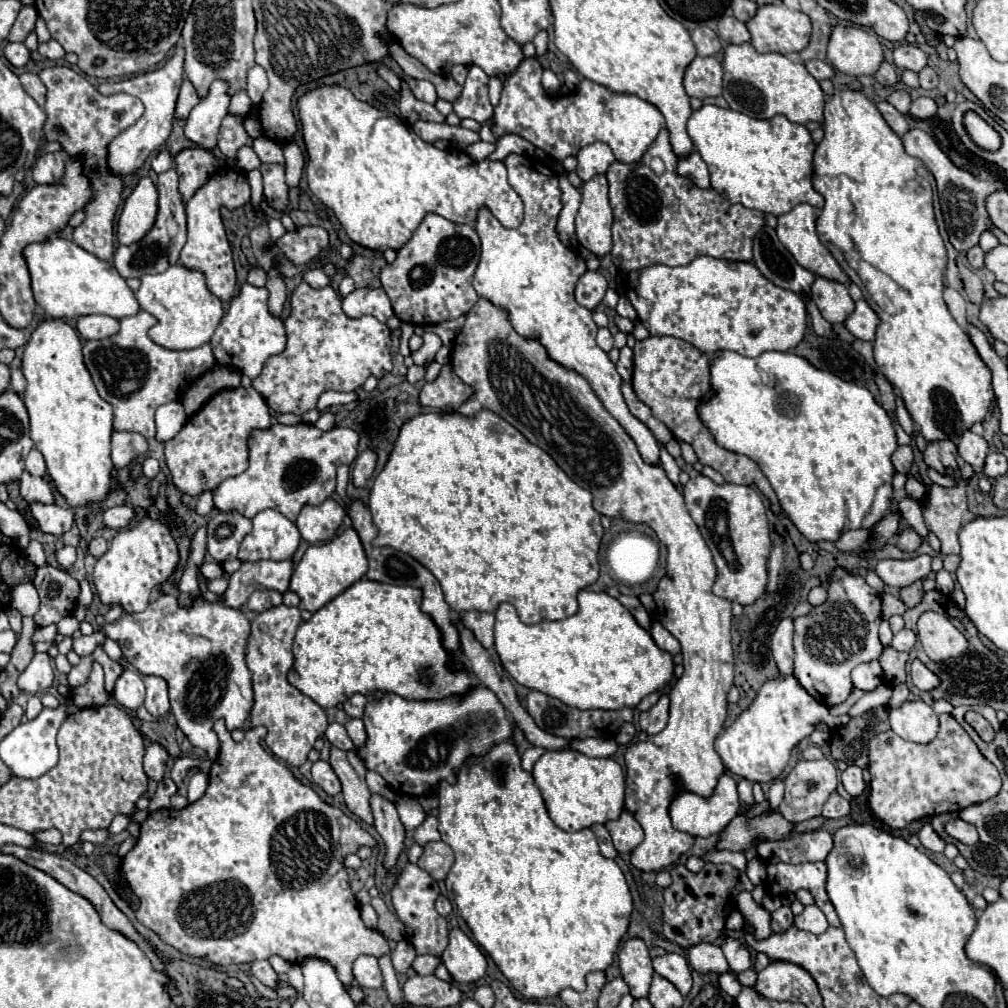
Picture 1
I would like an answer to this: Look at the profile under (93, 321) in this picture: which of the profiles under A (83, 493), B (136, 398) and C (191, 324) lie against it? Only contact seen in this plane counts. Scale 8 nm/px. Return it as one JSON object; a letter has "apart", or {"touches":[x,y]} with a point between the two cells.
{"A":{"touches":[77,332]},"B":{"touches":[105,338]},"C":"apart"}

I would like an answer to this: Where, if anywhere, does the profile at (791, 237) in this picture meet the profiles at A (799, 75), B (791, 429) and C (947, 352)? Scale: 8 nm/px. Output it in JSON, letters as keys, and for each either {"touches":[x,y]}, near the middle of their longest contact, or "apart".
{"A":"apart","B":"apart","C":{"touches":[822,242]}}

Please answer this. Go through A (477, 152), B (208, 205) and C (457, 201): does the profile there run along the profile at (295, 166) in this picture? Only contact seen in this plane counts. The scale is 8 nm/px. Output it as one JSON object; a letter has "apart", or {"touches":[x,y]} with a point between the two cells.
{"A":"apart","B":"apart","C":{"touches":[304,167]}}

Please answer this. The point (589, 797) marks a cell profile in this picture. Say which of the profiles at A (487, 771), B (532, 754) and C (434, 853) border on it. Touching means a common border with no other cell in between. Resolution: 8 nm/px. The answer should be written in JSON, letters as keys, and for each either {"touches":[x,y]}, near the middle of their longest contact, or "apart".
{"A":{"touches":[547,810]},"B":{"touches":[537,760]},"C":"apart"}

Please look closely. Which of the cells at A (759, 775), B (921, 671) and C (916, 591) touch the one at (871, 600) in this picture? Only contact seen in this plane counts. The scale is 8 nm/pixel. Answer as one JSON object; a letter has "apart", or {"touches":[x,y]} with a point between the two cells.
{"A":{"touches":[808,692]},"B":"apart","C":"apart"}

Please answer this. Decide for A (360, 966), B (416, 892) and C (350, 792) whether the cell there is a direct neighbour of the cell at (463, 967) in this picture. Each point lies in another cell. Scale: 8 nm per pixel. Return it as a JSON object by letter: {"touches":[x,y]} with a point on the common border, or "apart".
{"A":"apart","B":{"touches":[448,942]},"C":"apart"}

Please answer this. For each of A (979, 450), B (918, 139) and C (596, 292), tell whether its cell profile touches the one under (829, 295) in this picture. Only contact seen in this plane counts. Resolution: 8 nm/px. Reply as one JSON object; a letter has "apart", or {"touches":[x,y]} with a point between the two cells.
{"A":"apart","B":"apart","C":"apart"}

